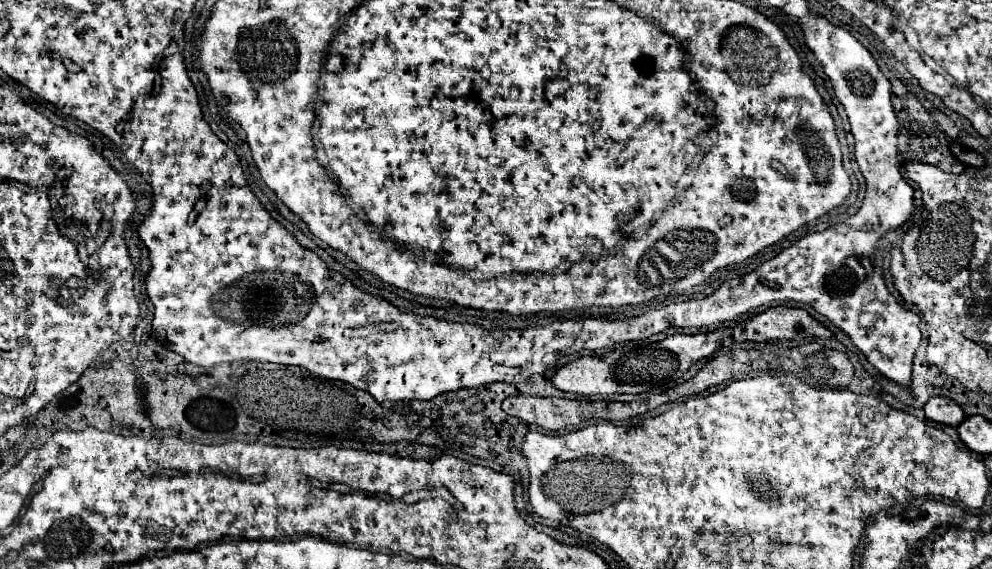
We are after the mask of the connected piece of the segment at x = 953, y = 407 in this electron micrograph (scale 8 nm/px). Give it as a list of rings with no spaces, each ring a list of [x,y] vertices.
[[[943,396],[929,398],[927,404],[923,406],[923,410],[929,420],[939,422],[939,424],[947,424],[947,426],[955,426],[955,428],[965,420],[961,406],[957,402],[953,402],[951,398],[943,398]]]

